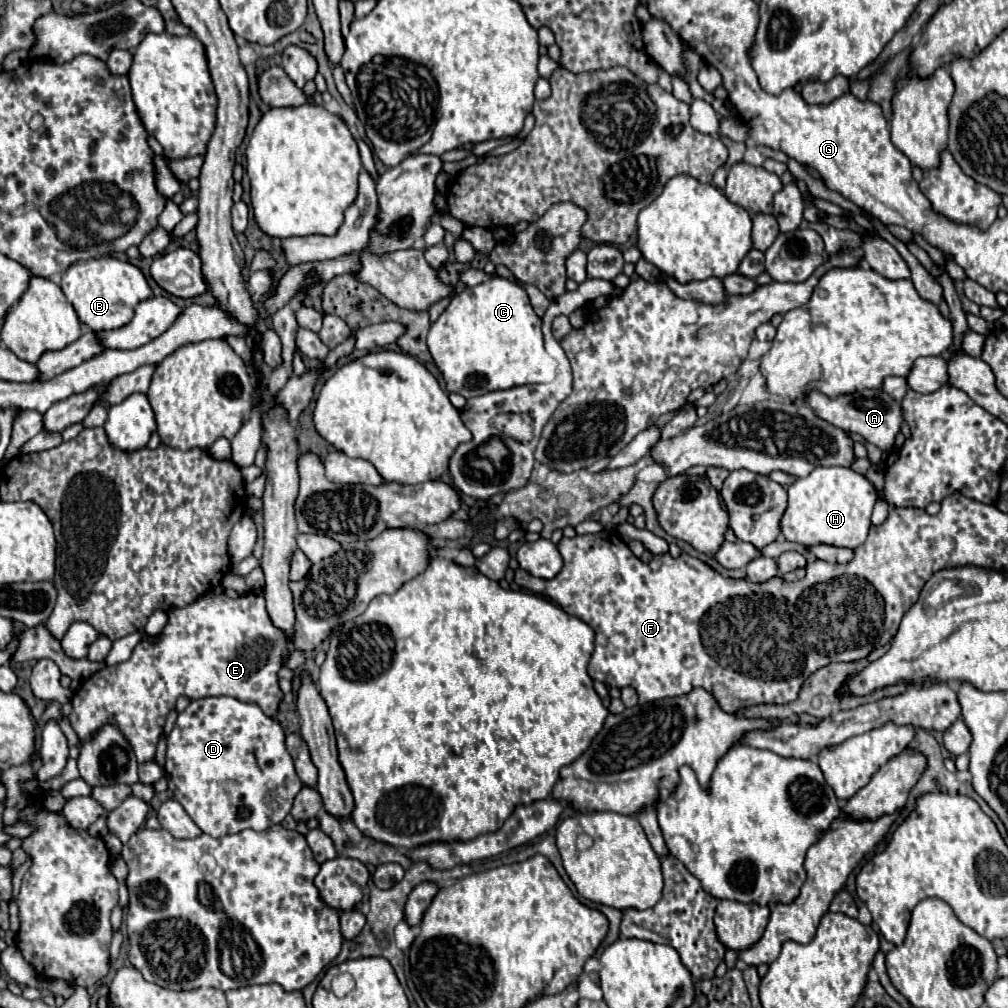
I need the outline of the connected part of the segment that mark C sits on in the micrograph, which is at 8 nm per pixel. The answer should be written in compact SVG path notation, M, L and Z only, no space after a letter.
M492 278L456 294L440 318L430 326L428 350L444 376L446 390L464 398L522 384L552 382L558 362L548 356L542 340L540 318L534 314L526 292L506 280Z

